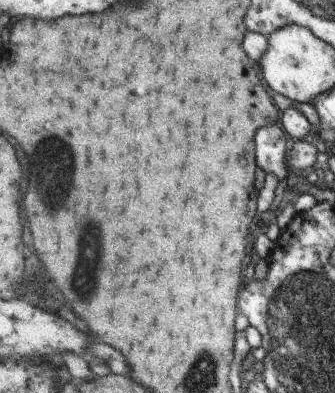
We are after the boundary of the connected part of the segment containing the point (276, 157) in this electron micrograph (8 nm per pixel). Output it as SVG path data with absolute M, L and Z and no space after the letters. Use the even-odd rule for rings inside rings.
M277 124L265 125L255 133L255 161L265 173L284 182L287 175L285 143L287 134Z

